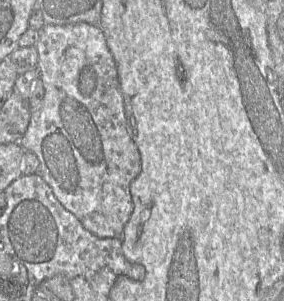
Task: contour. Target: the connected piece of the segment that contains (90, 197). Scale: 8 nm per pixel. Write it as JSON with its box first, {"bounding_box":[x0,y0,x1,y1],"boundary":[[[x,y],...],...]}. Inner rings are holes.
{"bounding_box":[19,22,141,238],"boundary":[[[86,22],[45,24],[40,29],[40,38],[35,46],[44,97],[40,106],[31,112],[28,127],[19,144],[26,152],[37,156],[37,174],[87,231],[98,238],[120,238],[133,210],[130,184],[140,173],[141,159],[128,131],[118,72],[104,32],[99,24]]]}

